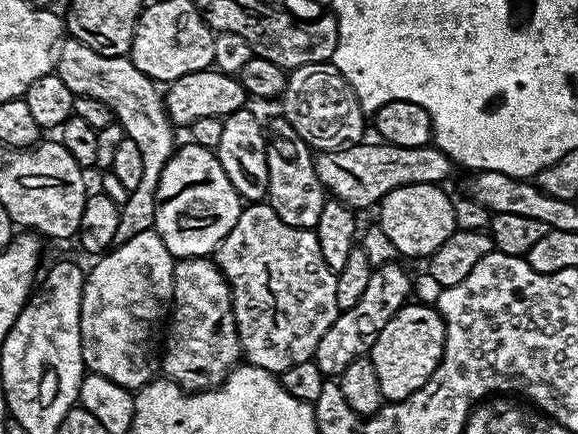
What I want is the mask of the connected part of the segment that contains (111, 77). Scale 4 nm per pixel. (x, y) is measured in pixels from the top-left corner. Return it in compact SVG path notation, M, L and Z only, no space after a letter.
M71 37L61 42L54 64L54 73L62 77L66 89L74 96L94 97L112 110L115 122L122 124L127 138L142 149L142 182L138 189L129 192L125 204L120 205L118 229L114 232L114 244L130 241L130 237L138 237L138 233L146 233L156 226L156 186L162 177L162 169L166 169L166 161L170 161L178 140L172 130L174 124L168 118L168 110L164 107L162 91L159 86L132 64L131 58L102 57L102 53L94 53L90 45L82 45L82 41Z

